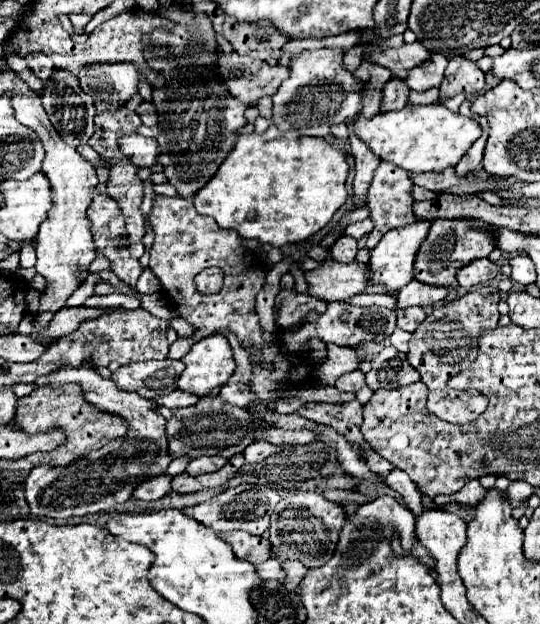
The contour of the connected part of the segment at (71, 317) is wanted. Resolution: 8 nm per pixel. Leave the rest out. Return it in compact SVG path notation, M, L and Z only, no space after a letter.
M63 307L55 313L55 319L51 319L51 323L47 325L47 331L45 335L49 339L59 339L63 337L65 333L73 333L77 327L79 327L79 321L83 319L91 319L91 317L97 317L101 315L103 309L89 309L89 307L75 307L75 309L69 309L69 307Z

